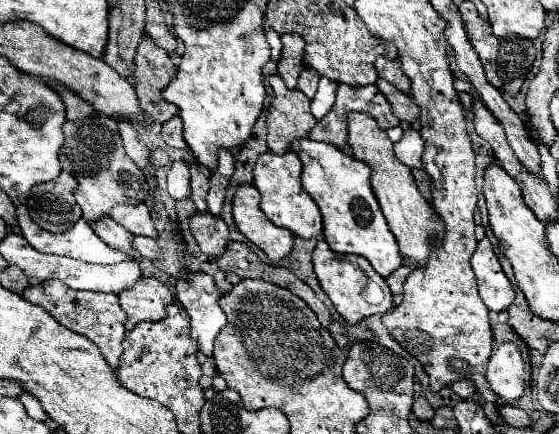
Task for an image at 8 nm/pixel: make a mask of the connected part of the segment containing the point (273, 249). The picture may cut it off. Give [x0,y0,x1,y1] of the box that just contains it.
[232,185,294,263]

